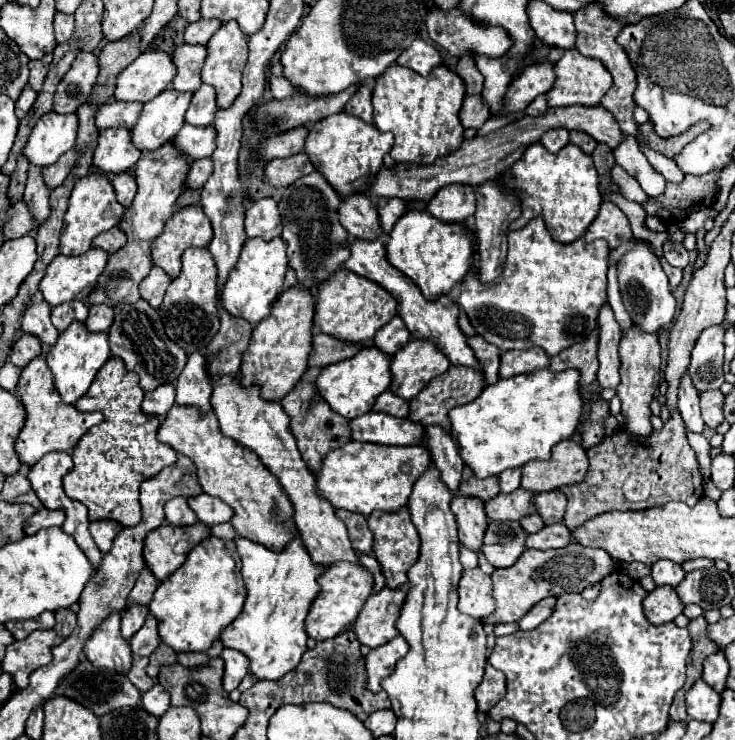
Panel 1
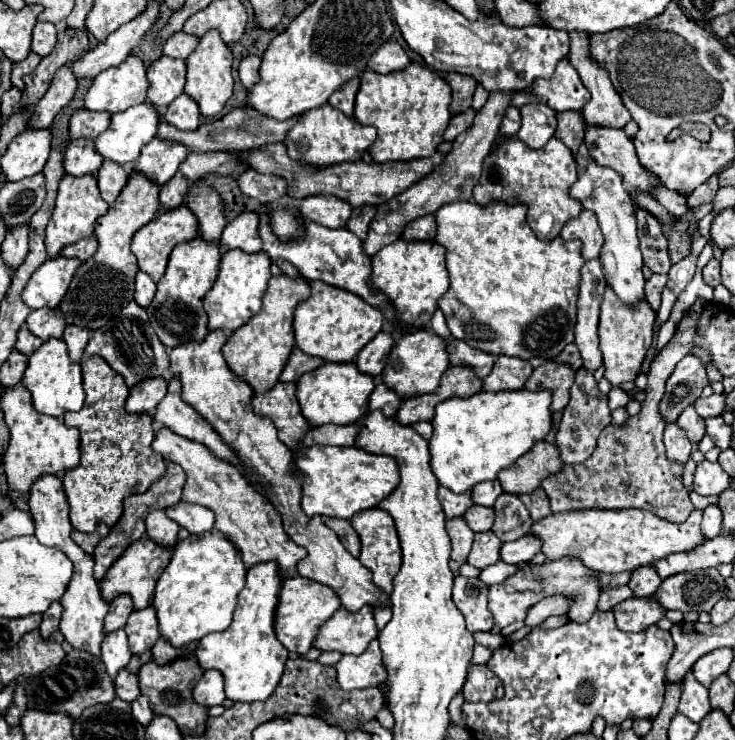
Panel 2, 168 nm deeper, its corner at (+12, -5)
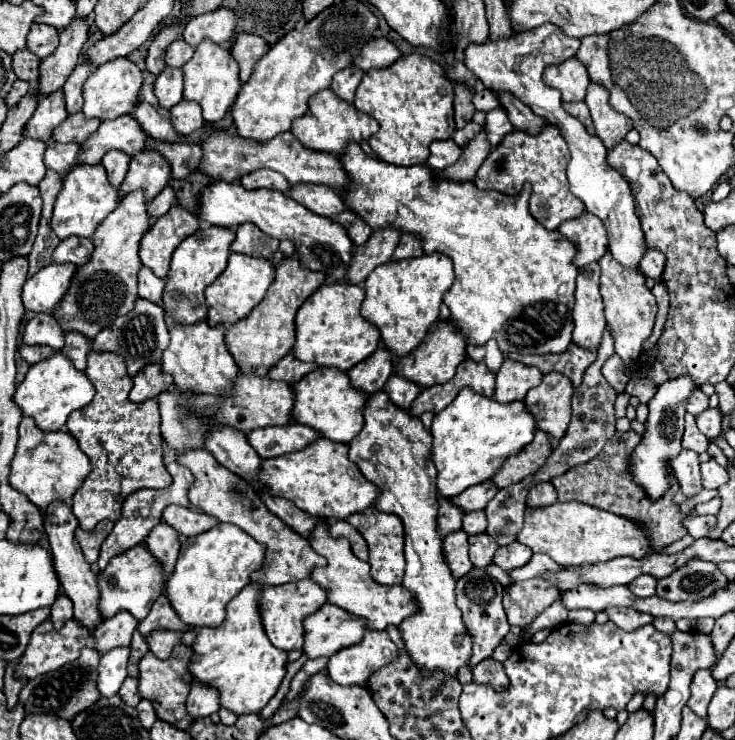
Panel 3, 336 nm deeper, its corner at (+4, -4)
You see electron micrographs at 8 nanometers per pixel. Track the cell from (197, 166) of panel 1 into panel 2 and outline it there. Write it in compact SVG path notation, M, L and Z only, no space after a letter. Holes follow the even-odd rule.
M178 172L172 180L168 180L162 188L160 188L160 202L164 208L176 208L182 204L184 194L188 192L188 180Z

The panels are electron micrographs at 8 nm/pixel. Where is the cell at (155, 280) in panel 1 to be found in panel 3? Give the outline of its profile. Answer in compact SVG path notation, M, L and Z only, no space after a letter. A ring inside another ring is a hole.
M142 267L138 273L138 295L142 299L158 303L162 299L162 291L164 291L164 279L158 279L148 267Z

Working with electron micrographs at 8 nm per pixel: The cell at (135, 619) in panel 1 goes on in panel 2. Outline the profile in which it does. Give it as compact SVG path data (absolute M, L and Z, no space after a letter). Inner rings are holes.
M116 630L112 634L106 634L106 638L102 642L100 658L102 658L110 678L116 678L118 670L122 670L130 662L130 656L132 656L132 652L128 648L128 640L126 640L124 630Z

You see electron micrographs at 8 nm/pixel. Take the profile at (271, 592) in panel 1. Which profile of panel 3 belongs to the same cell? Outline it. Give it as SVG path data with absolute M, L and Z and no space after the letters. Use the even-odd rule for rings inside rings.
M250 583L238 593L236 599L232 599L232 605L228 605L228 621L224 621L224 629L198 631L198 637L192 645L194 657L190 663L190 673L202 683L192 683L192 691L186 703L188 713L194 719L216 713L220 705L234 711L236 715L262 711L266 703L276 695L286 675L288 653L284 649L276 649L264 633L260 619L262 589L264 585Z

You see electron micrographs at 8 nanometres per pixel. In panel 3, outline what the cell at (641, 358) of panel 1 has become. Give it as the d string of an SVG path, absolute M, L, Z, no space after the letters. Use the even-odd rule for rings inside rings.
M606 253L598 263L602 267L600 293L606 307L606 325L614 337L616 355L624 361L626 367L632 367L642 353L646 339L652 335L658 305L652 291L646 287L644 275L640 271L632 273L630 269L620 269L620 263L612 257L612 253Z

